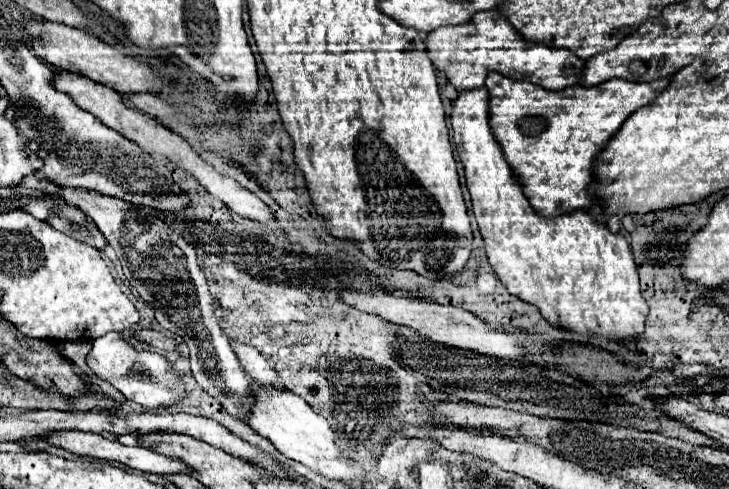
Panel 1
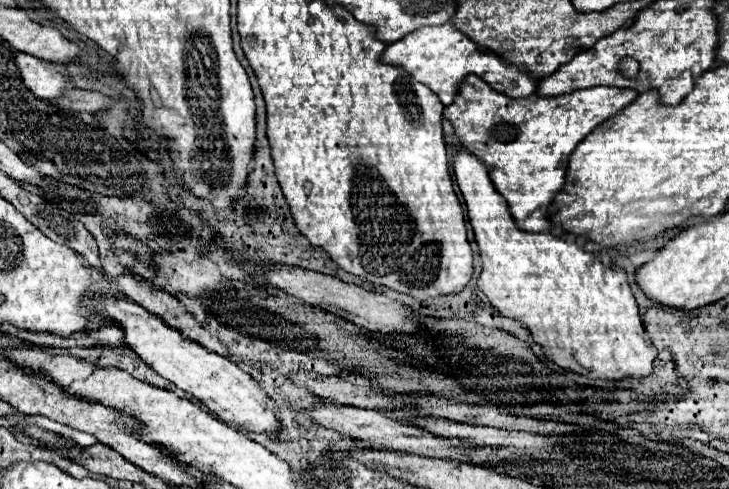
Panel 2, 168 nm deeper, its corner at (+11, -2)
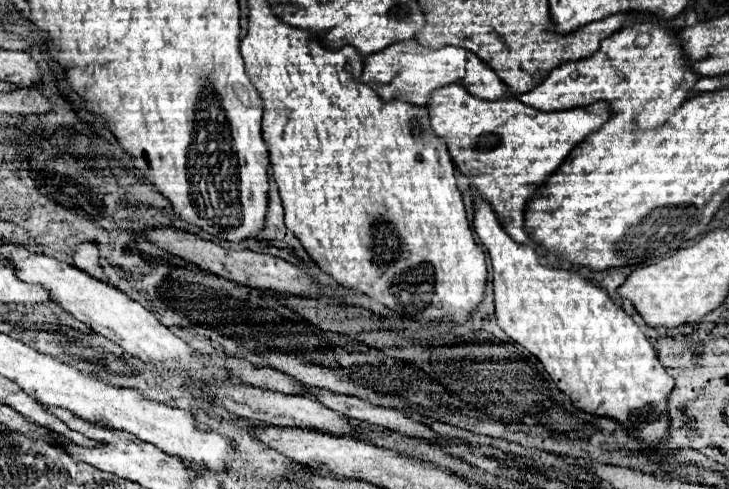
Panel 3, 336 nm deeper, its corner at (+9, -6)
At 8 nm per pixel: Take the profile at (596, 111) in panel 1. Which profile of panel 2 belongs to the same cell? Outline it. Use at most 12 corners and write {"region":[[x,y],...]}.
{"region":[[468,75],[444,115],[524,231],[576,145],[638,91],[512,99]]}

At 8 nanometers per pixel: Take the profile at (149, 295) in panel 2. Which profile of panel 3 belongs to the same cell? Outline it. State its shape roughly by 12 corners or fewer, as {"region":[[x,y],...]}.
{"region":[[82,243],[74,251],[74,265],[106,281],[98,265],[98,247]]}

